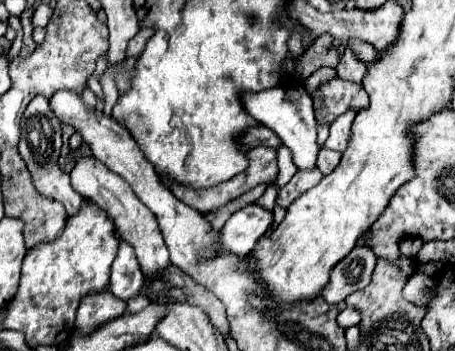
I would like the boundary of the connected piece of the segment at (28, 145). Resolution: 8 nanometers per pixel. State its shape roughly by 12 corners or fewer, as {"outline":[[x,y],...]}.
{"outline":[[43,96],[21,118],[19,154],[35,188],[67,214],[83,202],[57,166],[61,120]]}

